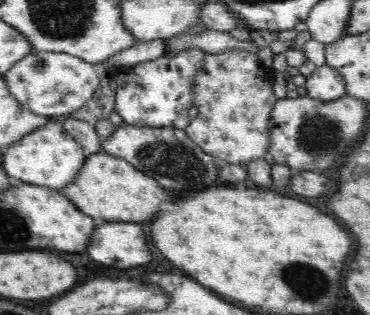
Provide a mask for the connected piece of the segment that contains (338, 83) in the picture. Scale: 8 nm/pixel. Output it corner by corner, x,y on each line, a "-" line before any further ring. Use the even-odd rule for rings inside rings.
324,64
306,79
308,95
317,99
339,99
347,94
346,77
332,64

